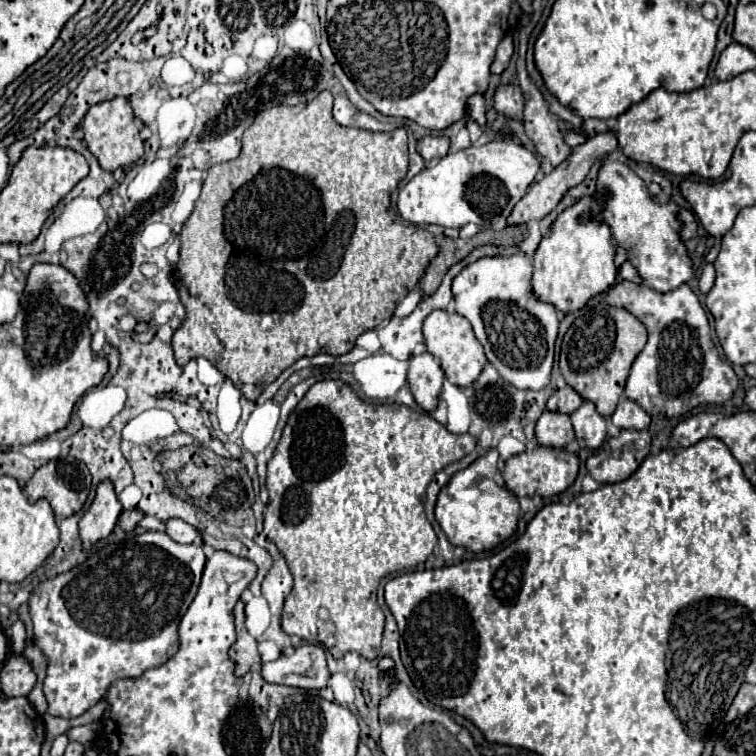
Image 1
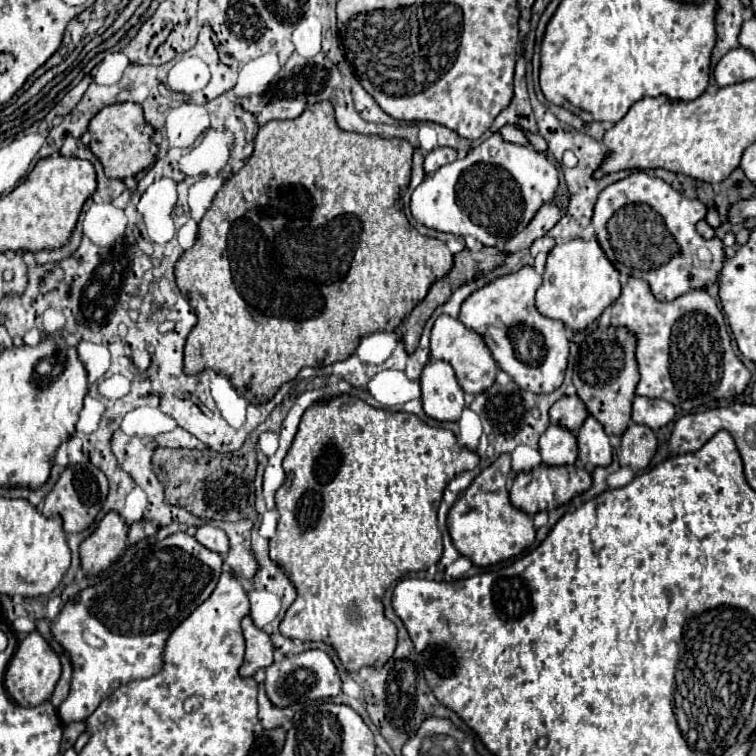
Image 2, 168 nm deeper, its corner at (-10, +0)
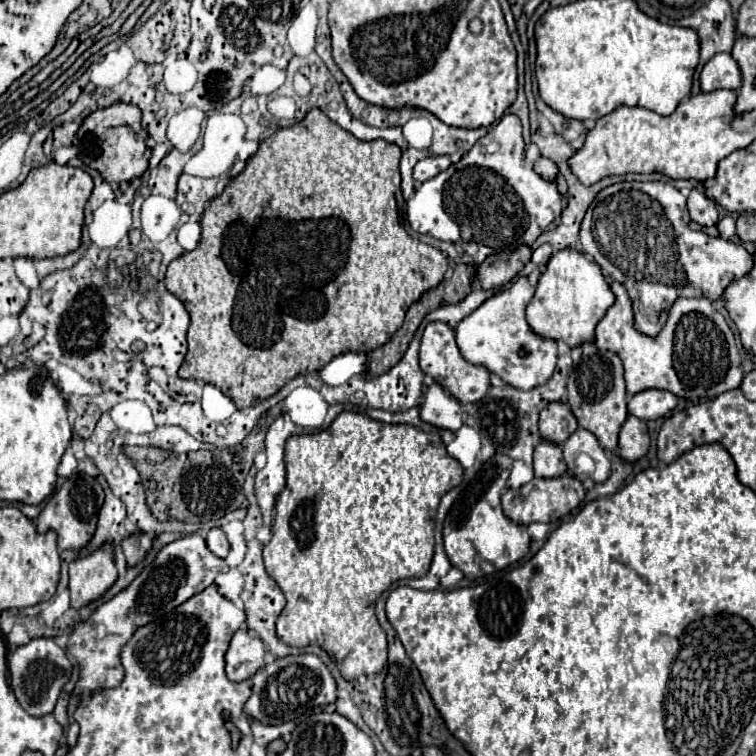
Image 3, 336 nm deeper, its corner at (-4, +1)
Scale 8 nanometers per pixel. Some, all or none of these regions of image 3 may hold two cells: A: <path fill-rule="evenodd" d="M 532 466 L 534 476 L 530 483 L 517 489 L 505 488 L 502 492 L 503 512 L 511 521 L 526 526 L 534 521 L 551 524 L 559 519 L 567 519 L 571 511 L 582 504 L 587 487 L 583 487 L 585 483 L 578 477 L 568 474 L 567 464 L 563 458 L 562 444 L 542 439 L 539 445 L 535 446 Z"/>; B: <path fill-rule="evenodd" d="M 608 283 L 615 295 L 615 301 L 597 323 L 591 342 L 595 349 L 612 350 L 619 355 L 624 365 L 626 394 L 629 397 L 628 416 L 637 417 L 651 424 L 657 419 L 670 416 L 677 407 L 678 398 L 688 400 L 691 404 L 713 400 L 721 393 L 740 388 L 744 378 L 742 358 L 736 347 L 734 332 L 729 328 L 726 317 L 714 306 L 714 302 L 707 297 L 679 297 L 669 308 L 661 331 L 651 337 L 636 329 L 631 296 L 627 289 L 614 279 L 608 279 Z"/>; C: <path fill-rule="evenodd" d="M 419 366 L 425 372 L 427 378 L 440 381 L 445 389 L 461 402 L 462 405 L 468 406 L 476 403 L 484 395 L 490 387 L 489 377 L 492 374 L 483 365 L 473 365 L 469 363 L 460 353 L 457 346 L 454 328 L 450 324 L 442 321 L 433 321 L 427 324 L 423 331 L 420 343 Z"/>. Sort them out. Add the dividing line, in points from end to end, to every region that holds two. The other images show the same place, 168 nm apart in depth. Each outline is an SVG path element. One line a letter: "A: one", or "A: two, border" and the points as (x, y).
A: two, border (567, 474), (562, 473), (551, 477), (534, 476)
B: two, border (629, 397), (640, 390), (658, 388), (669, 390), (677, 398)
C: one

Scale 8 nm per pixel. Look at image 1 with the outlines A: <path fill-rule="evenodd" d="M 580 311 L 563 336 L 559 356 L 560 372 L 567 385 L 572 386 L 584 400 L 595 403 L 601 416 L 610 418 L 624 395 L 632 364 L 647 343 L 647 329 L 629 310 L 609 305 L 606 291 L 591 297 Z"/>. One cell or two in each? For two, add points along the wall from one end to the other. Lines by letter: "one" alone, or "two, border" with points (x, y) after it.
A: one

